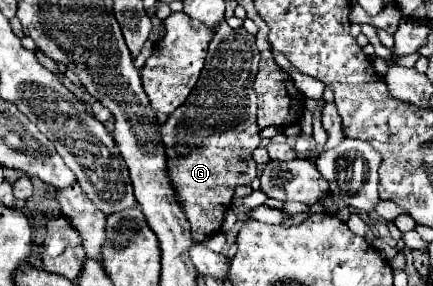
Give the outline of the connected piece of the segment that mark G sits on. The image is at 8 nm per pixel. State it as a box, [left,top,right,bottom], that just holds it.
[162,22,260,244]

